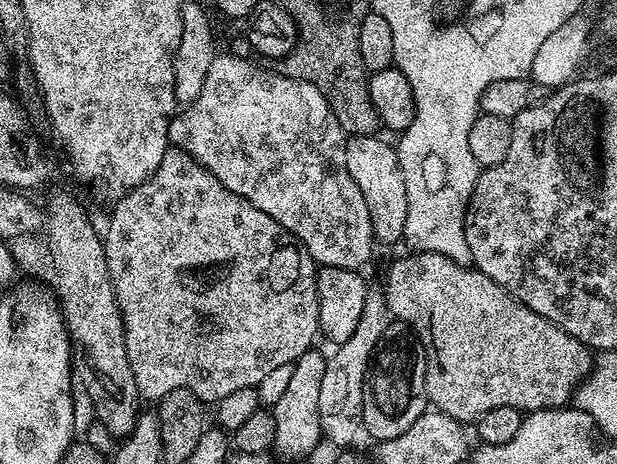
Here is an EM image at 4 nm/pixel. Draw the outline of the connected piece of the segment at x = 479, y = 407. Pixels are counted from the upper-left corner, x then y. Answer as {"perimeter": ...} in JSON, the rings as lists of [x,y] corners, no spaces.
{"perimeter":[[[417,251],[409,254],[413,255],[405,255],[402,259],[395,260],[385,275],[385,285],[383,284],[385,304],[389,306],[390,316],[396,322],[405,323],[410,327],[421,338],[421,344],[425,346],[425,393],[428,402],[436,410],[469,425],[481,419],[483,413],[487,413],[491,409],[514,407],[523,413],[542,411],[552,407],[564,407],[576,396],[578,387],[589,378],[595,366],[595,355],[590,348],[586,347],[584,343],[580,343],[575,337],[568,335],[563,329],[559,329],[559,325],[547,321],[547,317],[539,317],[539,313],[527,309],[527,305],[523,305],[515,297],[511,297],[511,293],[507,293],[507,289],[495,285],[495,281],[491,281],[491,277],[487,277],[476,267],[456,263],[451,261],[451,257],[443,257],[439,253],[431,253],[430,251]]]}

